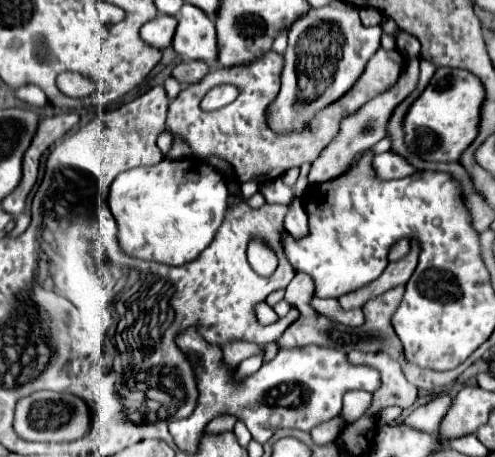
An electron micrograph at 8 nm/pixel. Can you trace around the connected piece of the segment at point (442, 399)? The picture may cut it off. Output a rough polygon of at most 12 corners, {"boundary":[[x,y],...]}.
{"boundary":[[438,395],[404,419],[414,429],[438,433],[452,407],[450,395]]}

